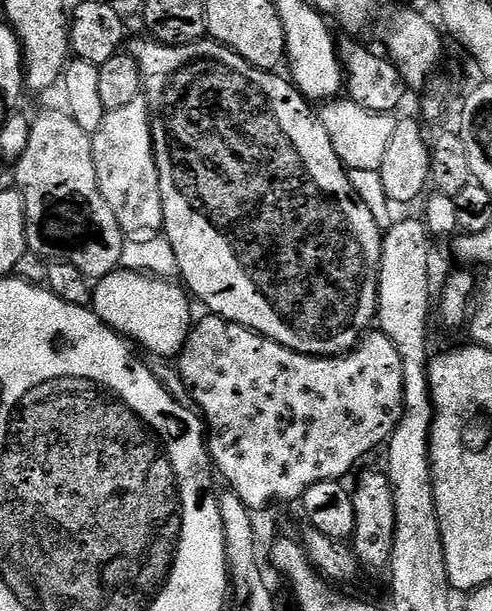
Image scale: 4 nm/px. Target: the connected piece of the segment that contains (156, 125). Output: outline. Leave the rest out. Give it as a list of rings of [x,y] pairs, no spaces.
[[[201,40],[181,46],[166,46],[163,42],[147,41],[134,43],[130,47],[130,53],[136,58],[144,77],[142,94],[148,99],[148,110],[152,114],[152,143],[156,153],[164,213],[162,234],[168,239],[170,248],[174,248],[183,285],[199,305],[201,302],[205,306],[205,311],[250,328],[262,337],[274,340],[294,352],[317,356],[347,354],[369,333],[371,326],[368,325],[376,322],[384,236],[382,226],[376,223],[375,212],[360,199],[355,184],[348,179],[349,171],[338,152],[334,152],[334,144],[330,144],[330,136],[326,136],[326,128],[313,103],[287,77],[279,78],[279,73],[251,66],[246,60],[242,60],[242,56],[238,56],[221,42]]]

